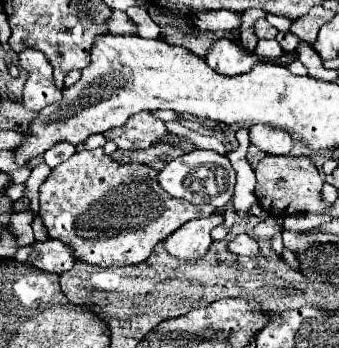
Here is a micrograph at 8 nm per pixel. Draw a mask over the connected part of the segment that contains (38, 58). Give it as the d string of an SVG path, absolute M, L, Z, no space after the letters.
M24 49L18 53L18 65L30 71L24 85L24 107L30 111L42 111L46 105L62 99L62 91L52 81L52 65L46 55L36 49Z

